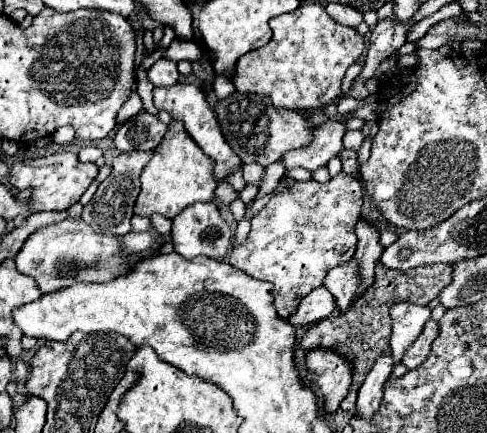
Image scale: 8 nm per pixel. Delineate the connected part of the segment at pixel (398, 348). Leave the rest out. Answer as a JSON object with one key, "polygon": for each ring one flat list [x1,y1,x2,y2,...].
{"polygon":[[397,302,391,308,393,318,393,334,391,334,391,356,395,364,403,358,405,350,411,346,413,340,419,338,423,332,421,328,431,320,429,306,417,306,411,302]]}

